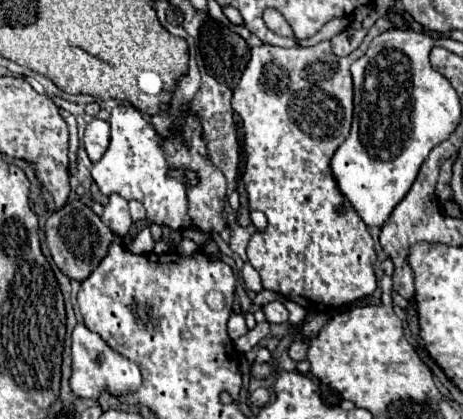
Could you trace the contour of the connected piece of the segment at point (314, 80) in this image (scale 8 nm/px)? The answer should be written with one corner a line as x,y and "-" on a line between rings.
379,18
367,32
365,42
345,58
333,56
327,40
311,48
279,48
269,44
251,48
251,60
233,92
231,104
243,118
245,128
247,168
243,182
249,192
249,206
251,210
261,210
269,220
267,228
261,234
253,234
249,240
249,262
259,272
263,288
279,292
311,312
351,304
371,296
377,288
373,272
377,260
375,242
357,210
341,194
331,172
331,156
349,136
353,120
353,82
349,66
365,54
371,38
389,28
389,18

